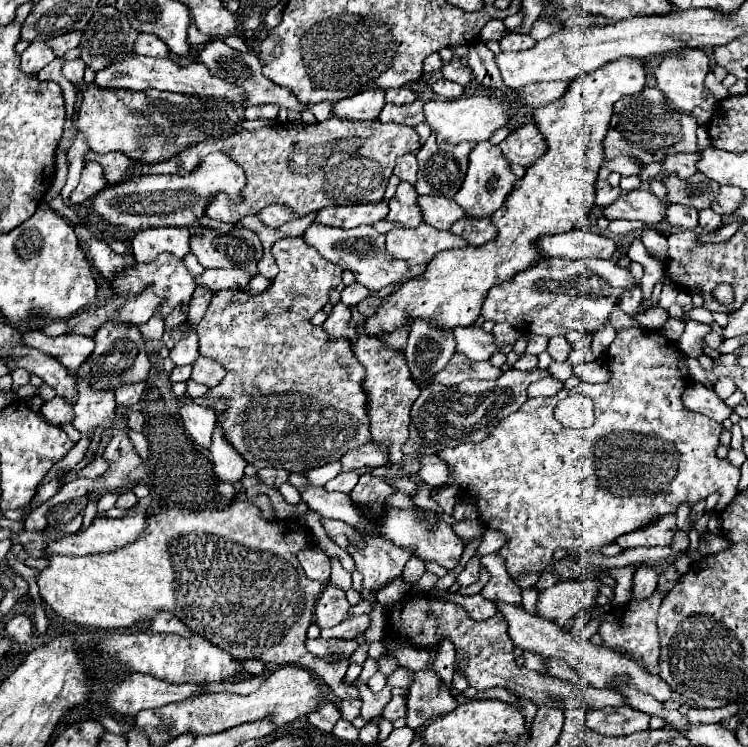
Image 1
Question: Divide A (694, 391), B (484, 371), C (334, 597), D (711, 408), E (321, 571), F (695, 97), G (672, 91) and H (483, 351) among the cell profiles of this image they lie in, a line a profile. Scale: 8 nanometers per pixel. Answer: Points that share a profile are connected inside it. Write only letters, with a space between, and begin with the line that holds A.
A D
B
C
E
F G
H

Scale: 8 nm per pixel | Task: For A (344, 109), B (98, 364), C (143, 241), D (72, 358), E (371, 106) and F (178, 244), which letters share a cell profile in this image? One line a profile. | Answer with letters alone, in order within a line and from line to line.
A E
B
C F
D

